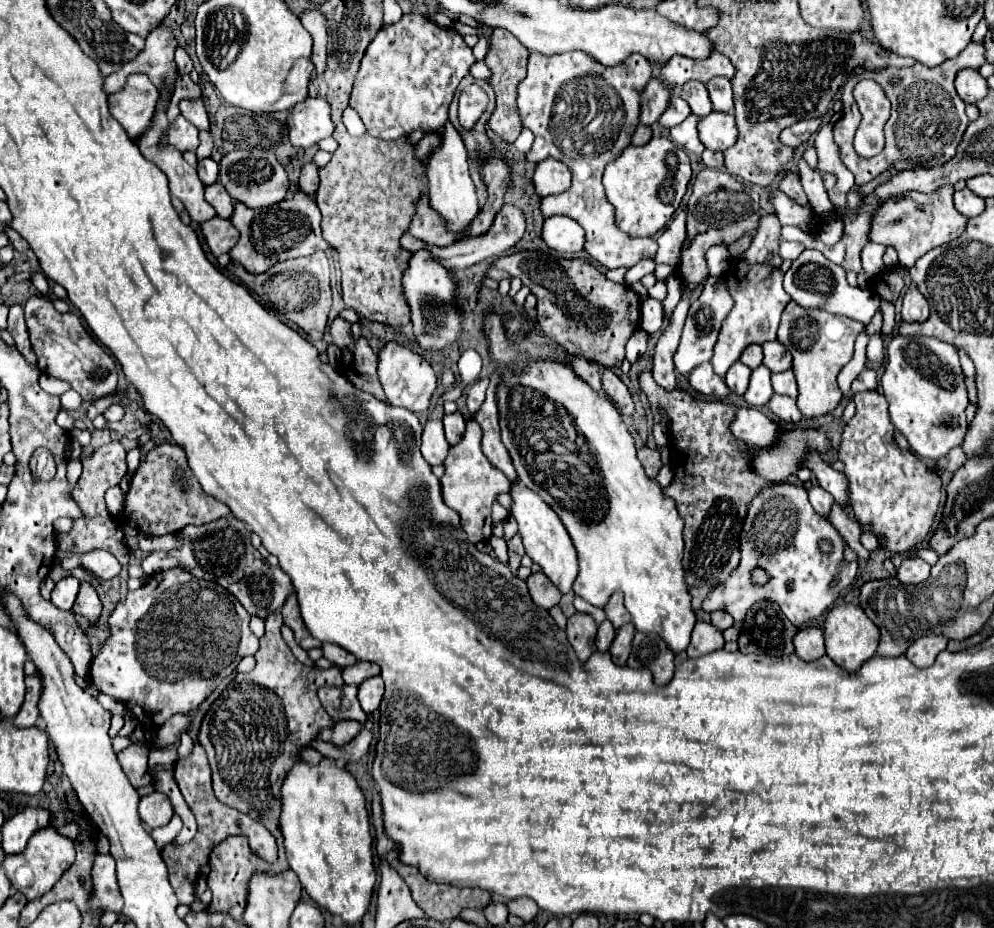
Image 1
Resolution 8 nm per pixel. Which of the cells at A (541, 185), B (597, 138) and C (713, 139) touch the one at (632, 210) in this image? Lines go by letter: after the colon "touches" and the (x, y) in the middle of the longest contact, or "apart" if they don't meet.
A: apart
B: touches (612, 204)
C: apart

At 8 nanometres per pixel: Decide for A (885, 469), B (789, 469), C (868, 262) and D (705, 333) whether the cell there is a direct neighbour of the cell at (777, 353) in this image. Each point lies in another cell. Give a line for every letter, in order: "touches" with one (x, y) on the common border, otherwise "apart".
A: apart
B: apart
C: apart
D: apart

